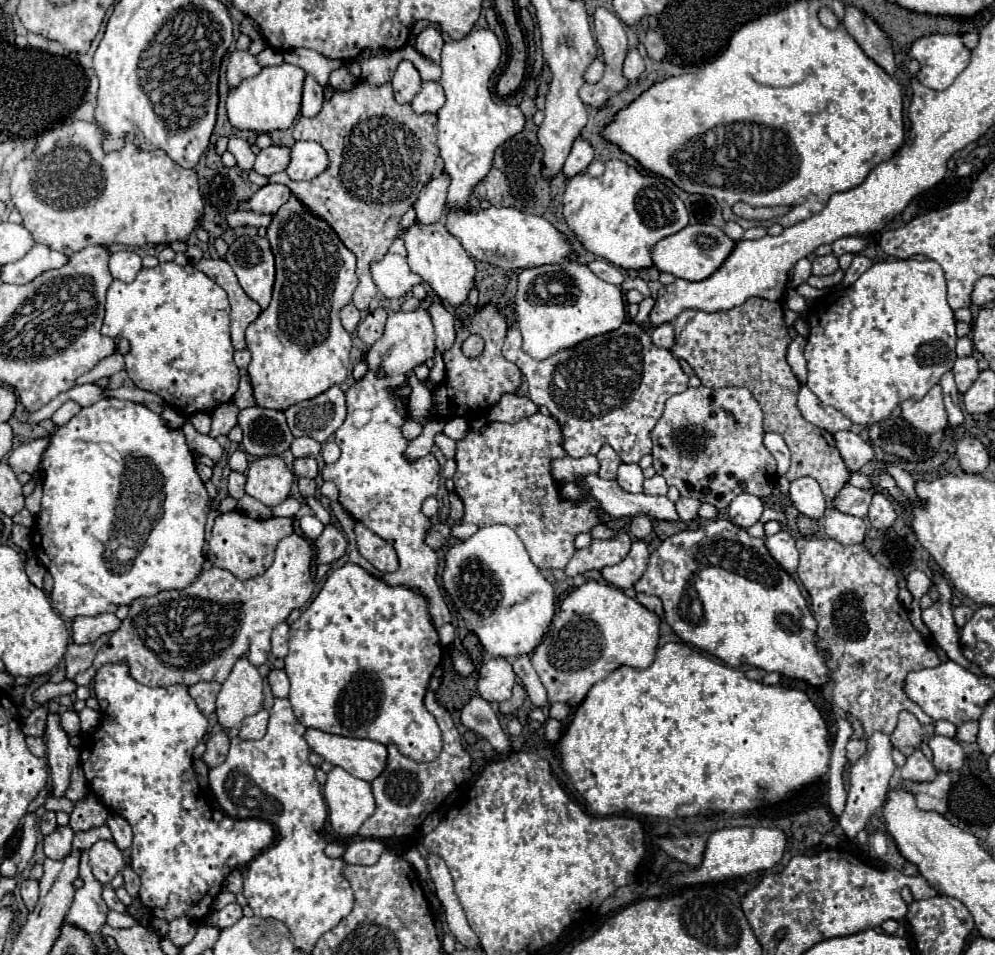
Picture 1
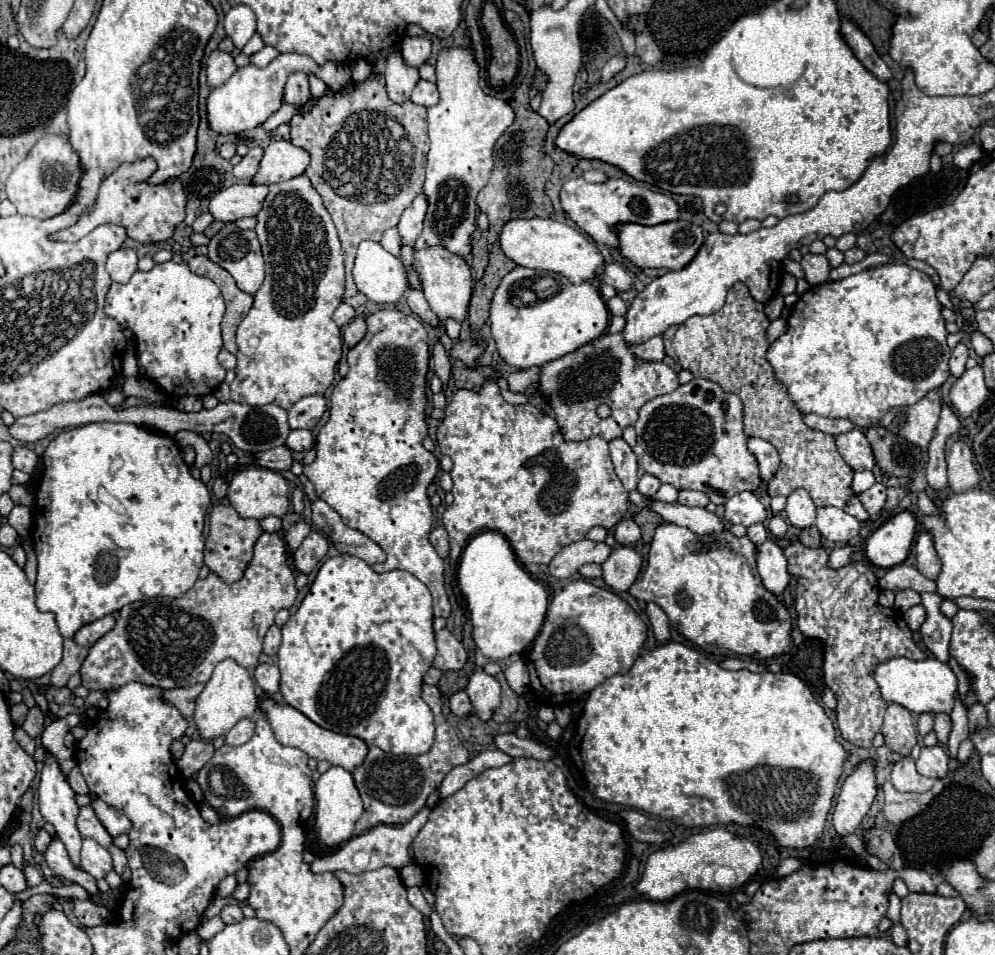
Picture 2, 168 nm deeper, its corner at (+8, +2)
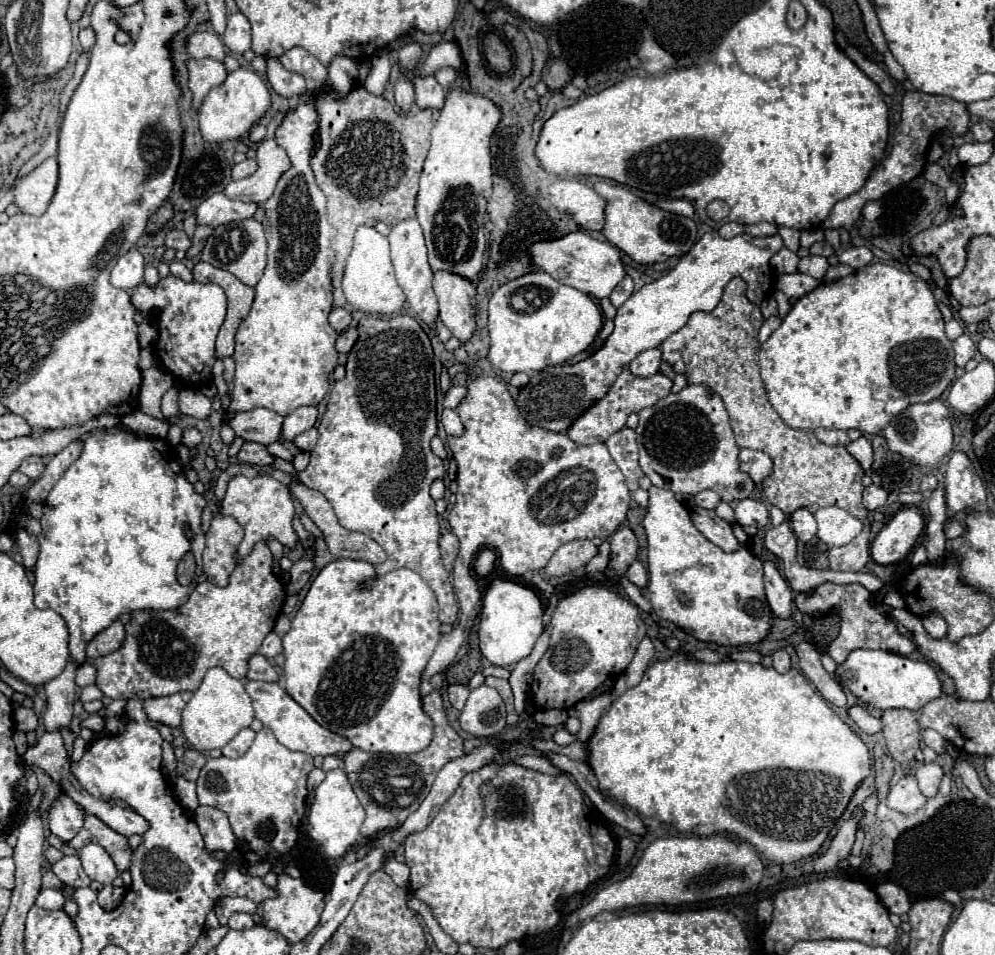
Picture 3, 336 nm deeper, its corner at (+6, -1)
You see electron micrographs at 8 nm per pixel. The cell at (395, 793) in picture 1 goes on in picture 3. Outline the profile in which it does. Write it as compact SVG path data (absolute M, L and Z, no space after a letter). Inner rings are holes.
M431 692L423 696L423 710L433 720L433 740L425 750L411 756L393 756L393 754L371 754L359 748L351 748L343 756L343 768L347 772L347 778L367 812L367 818L361 826L361 834L365 840L375 838L385 830L399 828L403 820L409 814L413 814L419 808L419 804L425 800L435 780L435 774L453 758L463 756L463 740L447 724L441 694Z

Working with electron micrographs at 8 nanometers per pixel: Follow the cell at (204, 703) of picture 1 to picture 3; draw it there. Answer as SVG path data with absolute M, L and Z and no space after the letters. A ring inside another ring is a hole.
M179 692L165 698L149 698L143 700L143 710L153 722L161 722L169 728L177 728L181 724L181 710L189 702L191 692Z

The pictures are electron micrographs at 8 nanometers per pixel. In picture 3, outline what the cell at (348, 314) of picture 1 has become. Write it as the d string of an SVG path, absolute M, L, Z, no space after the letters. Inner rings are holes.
M333 308L329 314L329 324L337 330L343 332L351 324L351 314L345 308Z

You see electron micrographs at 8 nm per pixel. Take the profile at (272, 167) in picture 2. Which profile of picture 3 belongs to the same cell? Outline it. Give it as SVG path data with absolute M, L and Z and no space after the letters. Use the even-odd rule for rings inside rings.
M263 140L257 146L257 162L257 172L243 180L231 180L223 190L225 196L231 200L263 204L273 194L279 176L291 166L285 150L279 148L275 140Z

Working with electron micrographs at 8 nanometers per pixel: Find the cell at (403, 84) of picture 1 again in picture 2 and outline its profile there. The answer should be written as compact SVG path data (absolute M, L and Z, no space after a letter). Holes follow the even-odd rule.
M391 51L391 55L387 57L385 81L387 81L389 99L395 103L405 103L419 81L419 73L415 67L403 61L401 51Z

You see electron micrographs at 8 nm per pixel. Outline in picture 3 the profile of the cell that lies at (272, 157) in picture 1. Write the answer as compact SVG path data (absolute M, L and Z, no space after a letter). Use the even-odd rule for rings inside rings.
M247 158L245 162L233 166L231 176L233 176L235 180L239 180L239 178L247 178L247 176L251 176L255 170L257 170L257 160L249 160L249 158Z

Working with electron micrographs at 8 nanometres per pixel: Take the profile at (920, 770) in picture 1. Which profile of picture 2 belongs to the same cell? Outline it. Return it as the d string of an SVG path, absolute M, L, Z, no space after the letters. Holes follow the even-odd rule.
M903 757L901 761L897 761L893 765L891 783L895 785L897 791L923 793L923 791L929 791L933 787L935 779L929 779L929 777L919 775L917 769L915 769L915 759L913 757Z

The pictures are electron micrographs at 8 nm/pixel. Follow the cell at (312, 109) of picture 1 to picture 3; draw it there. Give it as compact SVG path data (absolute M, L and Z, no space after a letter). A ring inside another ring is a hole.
M267 56L267 78L273 90L285 98L299 96L307 88L305 78L301 74L285 70L277 58L269 58L269 56Z

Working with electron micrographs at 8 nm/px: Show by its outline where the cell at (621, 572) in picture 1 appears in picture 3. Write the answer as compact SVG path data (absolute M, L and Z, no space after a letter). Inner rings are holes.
M633 562L625 576L627 576L629 582L633 582L639 588L645 588L645 584L647 584L647 570L645 570L645 566L641 562Z

